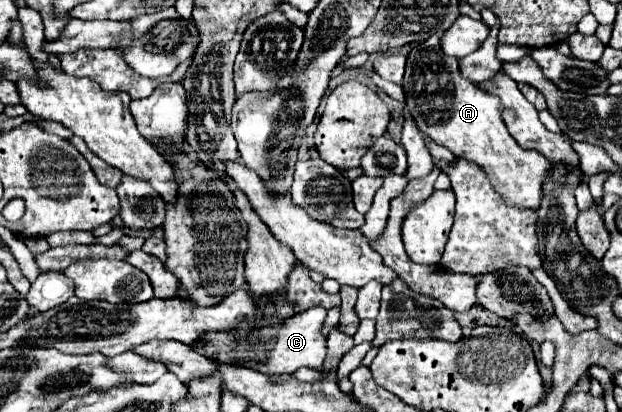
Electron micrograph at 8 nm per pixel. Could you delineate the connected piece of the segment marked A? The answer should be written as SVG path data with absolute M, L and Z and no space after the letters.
M431 34L409 52L403 90L407 108L425 136L449 148L457 158L479 164L495 178L495 188L507 204L531 210L539 208L543 176L551 168L551 162L543 154L525 150L515 142L501 118L499 96L463 78L457 58L441 52L441 34Z

